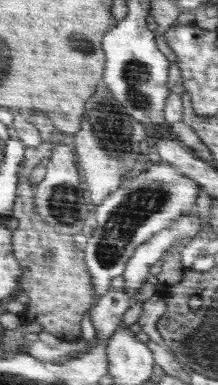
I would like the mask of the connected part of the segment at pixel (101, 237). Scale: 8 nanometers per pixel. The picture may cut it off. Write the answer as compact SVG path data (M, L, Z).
M146 161L146 170L137 172L128 181L132 194L124 202L112 202L106 198L94 210L96 230L89 236L85 246L85 262L92 276L94 292L102 296L111 287L110 282L124 273L126 262L131 258L134 249L150 239L152 235L166 229L182 213L188 213L198 192L198 182L178 173L166 162Z

